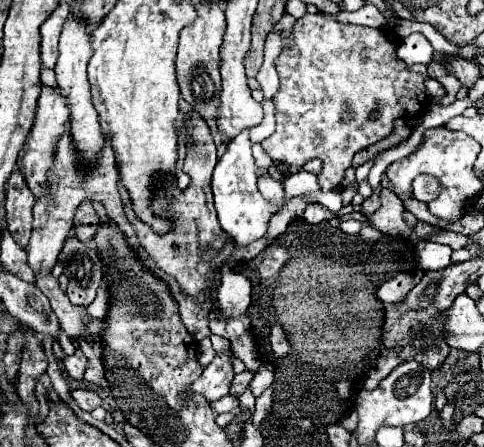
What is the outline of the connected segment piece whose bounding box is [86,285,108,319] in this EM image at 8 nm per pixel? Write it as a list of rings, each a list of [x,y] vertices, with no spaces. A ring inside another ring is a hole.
[[[102,285],[98,289],[98,297],[92,301],[92,305],[86,305],[86,311],[92,313],[92,317],[96,317],[96,319],[104,319],[106,317],[106,309],[108,309],[108,291]]]

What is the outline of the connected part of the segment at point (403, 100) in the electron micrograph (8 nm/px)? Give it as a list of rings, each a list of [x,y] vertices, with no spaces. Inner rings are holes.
[[[306,13],[294,25],[294,47],[288,47],[288,35],[284,33],[284,49],[276,59],[276,71],[280,75],[280,89],[273,97],[275,104],[276,131],[262,141],[264,151],[292,167],[292,173],[300,171],[308,159],[322,159],[324,167],[318,175],[322,191],[342,189],[340,181],[344,171],[352,165],[356,151],[380,141],[386,137],[394,119],[398,117],[416,117],[424,113],[428,97],[424,93],[424,79],[428,77],[426,65],[406,65],[398,61],[396,43],[390,41],[382,29],[338,23],[328,15]],[[378,109],[376,121],[370,119],[372,111]]]

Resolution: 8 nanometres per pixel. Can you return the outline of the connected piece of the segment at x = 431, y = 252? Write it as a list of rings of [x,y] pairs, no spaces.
[[[430,239],[416,243],[416,261],[424,271],[440,271],[452,263],[452,249],[448,245],[434,243]]]

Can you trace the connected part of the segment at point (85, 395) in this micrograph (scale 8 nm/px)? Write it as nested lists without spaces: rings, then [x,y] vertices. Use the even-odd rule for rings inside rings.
[[[76,389],[76,391],[72,391],[72,397],[74,397],[74,401],[78,403],[78,407],[80,407],[82,411],[92,411],[92,409],[96,409],[96,407],[102,405],[102,399],[100,399],[96,393],[86,391],[86,389]]]

